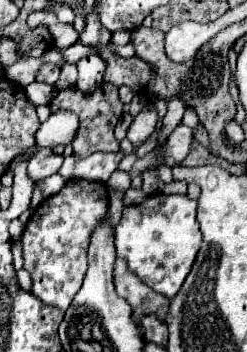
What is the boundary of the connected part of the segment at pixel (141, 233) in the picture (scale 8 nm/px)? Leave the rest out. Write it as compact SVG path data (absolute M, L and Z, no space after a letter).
M156 193L138 205L124 207L122 219L116 225L116 251L128 263L128 269L158 293L174 297L188 277L198 249L202 245L202 231L196 221L198 201L188 195Z

